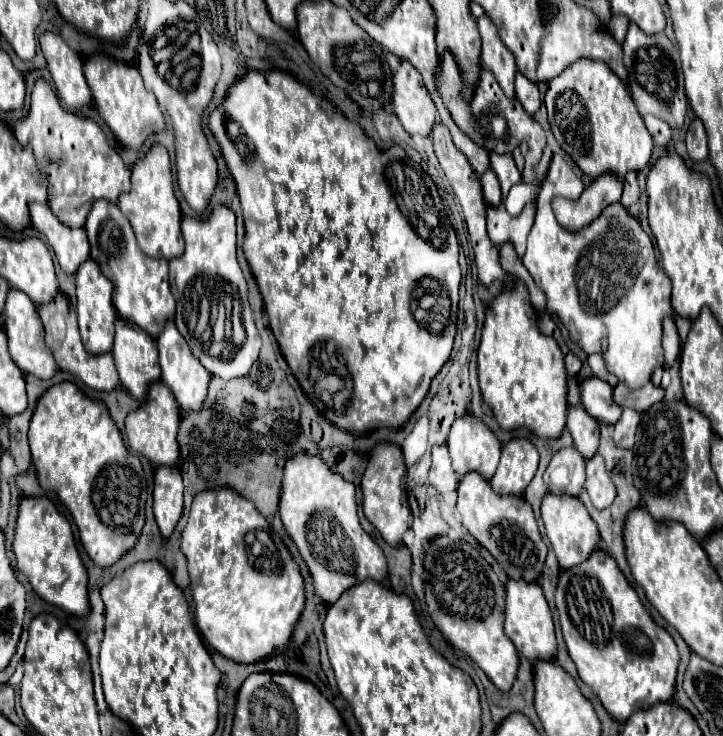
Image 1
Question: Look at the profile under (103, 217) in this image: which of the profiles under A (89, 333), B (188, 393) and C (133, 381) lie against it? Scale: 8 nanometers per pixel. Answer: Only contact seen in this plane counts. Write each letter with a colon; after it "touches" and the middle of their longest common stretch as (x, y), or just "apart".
A: touches (111, 283)
B: touches (163, 327)
C: touches (139, 327)

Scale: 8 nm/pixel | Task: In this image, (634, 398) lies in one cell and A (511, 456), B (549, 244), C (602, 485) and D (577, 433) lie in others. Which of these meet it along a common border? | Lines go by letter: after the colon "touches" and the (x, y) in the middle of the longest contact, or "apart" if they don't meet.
A: apart
B: touches (635, 388)
C: apart
D: apart

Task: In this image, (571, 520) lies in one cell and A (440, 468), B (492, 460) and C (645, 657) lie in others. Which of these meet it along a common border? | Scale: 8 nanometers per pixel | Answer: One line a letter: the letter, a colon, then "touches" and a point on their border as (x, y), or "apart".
A: apart
B: apart
C: touches (582, 561)

